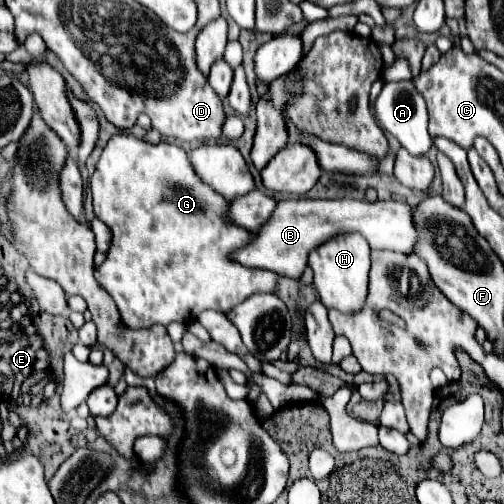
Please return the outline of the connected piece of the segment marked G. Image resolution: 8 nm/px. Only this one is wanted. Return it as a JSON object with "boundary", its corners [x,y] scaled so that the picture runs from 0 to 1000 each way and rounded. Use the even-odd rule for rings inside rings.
{"boundary":[[[222,268],[194,331],[179,355],[187,391],[187,423],[222,458],[222,490],[210,518],[190,530],[190,558],[222,585],[242,625],[242,641],[258,653],[302,649],[310,641],[333,649],[337,641],[385,637],[401,617],[456,617],[504,581],[536,581],[548,569],[552,546],[524,534],[492,534],[460,522],[452,506],[484,490],[504,462],[448,446],[440,438],[440,415],[452,399],[433,391],[413,367],[405,367],[385,343],[373,304],[341,284],[302,288],[266,268]]]}

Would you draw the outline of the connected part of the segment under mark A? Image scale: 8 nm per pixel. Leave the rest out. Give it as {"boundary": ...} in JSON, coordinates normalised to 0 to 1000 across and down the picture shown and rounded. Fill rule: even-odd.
{"boundary":[[[794,161],[794,165],[762,165],[754,192],[746,196],[746,228],[766,260],[774,260],[794,288],[821,312],[837,312],[857,292],[857,272],[849,268],[849,220],[833,192],[833,185],[821,177],[817,161]]]}

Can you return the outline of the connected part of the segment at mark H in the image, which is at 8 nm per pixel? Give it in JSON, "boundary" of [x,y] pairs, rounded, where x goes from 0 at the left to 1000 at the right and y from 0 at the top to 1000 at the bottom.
{"boundary":[[[683,462],[631,486],[611,502],[611,530],[623,542],[623,569],[643,609],[679,621],[706,621],[718,613],[730,581],[734,490],[714,462]]]}

